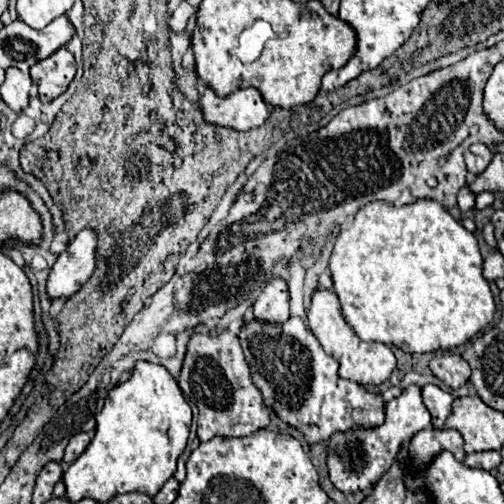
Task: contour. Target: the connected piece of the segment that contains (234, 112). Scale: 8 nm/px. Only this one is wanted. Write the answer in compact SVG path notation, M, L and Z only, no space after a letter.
M252 87L238 89L234 95L224 99L220 99L212 89L206 89L200 97L200 109L206 123L230 127L236 131L260 127L270 115L262 95Z

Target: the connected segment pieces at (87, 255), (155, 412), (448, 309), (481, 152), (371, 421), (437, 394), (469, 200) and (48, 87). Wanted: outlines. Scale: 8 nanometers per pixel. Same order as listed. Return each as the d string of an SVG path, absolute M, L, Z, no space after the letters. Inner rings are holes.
M82 229L66 247L64 253L60 253L58 261L54 263L50 277L48 277L48 295L52 299L56 297L70 297L74 295L94 273L96 267L96 231L94 229Z
M146 361L136 363L132 377L126 383L116 385L108 393L104 409L96 415L96 435L92 443L64 471L62 481L66 485L66 499L74 503L84 497L90 497L98 503L108 503L114 495L122 495L122 493L146 493L154 497L156 491L176 471L176 459L186 449L190 423L192 423L192 411L189 402L182 395L174 377L162 365L154 365Z
M418 199L404 207L380 201L362 207L352 225L338 233L330 255L330 271L342 313L358 337L394 345L406 353L450 351L464 345L492 323L496 313L490 283L482 275L482 255L476 237L434 199Z
M476 143L476 145L470 145L470 147L466 149L464 157L466 157L466 167L468 167L468 171L470 171L472 175L478 175L478 173L482 173L482 171L488 167L488 163L492 161L492 151L490 151L486 145Z
M290 317L286 323L260 323L252 319L240 333L244 355L250 363L254 383L260 387L268 407L278 417L300 429L308 443L330 439L336 431L346 431L354 425L374 427L384 421L384 401L398 397L402 391L390 387L382 395L368 393L362 385L338 377L338 363L324 353L304 321ZM264 353L270 361L264 361Z
M424 385L422 387L422 399L424 399L424 405L426 405L430 417L432 417L432 425L436 429L444 429L446 417L452 411L454 395L448 391L442 391L436 385Z
M462 187L460 189L460 193L458 193L458 207L460 207L460 211L468 211L468 209L472 209L474 207L474 195L472 195L472 191L468 191L468 187Z
M60 47L50 57L30 67L30 77L38 85L40 101L44 103L62 95L72 83L74 75L76 75L74 55L66 47Z

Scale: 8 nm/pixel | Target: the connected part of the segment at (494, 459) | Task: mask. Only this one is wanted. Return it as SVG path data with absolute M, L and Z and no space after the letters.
M480 451L480 453L466 455L464 465L490 471L490 469L496 469L496 467L500 465L500 461L502 461L502 459L500 459L500 453L498 453L498 451Z

